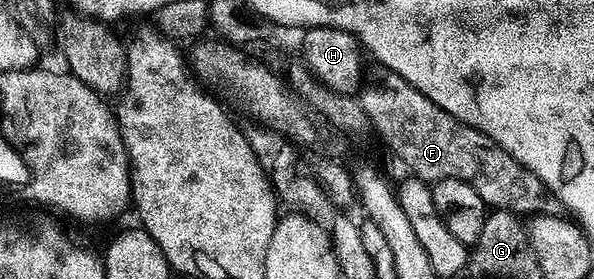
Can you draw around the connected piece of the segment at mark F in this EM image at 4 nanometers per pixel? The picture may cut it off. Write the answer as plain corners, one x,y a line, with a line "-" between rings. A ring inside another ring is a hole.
386,69
380,70
380,72
372,87
364,86
358,92
359,104
365,109
374,134
379,134
391,146
392,153
417,178
428,179
428,184
431,185
438,183
440,179
456,179
471,183
473,189
477,189
481,201
487,204
488,208
499,213
514,213
520,217
530,217
548,210
547,186
532,171
525,169
511,154
498,147
485,133
473,129
468,123
457,122
452,115
445,113
433,101
429,101
429,97
425,97
425,93
413,89
413,85
409,85
409,81
397,77
397,73

